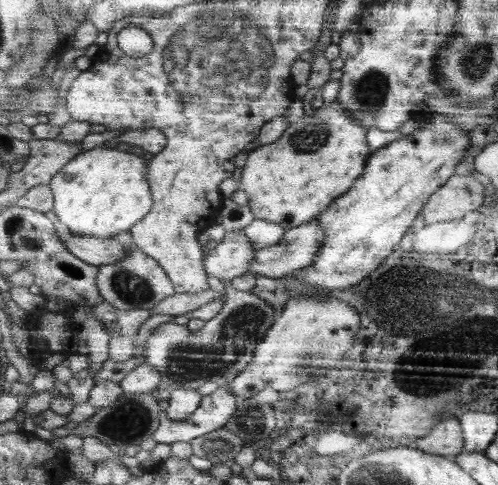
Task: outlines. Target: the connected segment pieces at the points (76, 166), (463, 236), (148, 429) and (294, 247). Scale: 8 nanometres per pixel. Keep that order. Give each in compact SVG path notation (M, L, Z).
M96 146L80 153L51 182L55 192L55 214L74 235L100 239L128 237L155 206L148 180L150 160L128 151Z
M464 219L420 226L413 233L412 248L420 254L456 252L466 246L476 232L474 226L462 222Z
M125 392L118 402L99 409L94 417L79 423L78 427L71 431L76 436L96 436L110 446L120 446L123 449L130 444L150 444L154 433L161 427L163 413L160 410L160 399L150 394L130 394Z
M317 220L285 230L277 244L254 251L247 272L256 277L286 278L315 262L322 238L323 229Z

